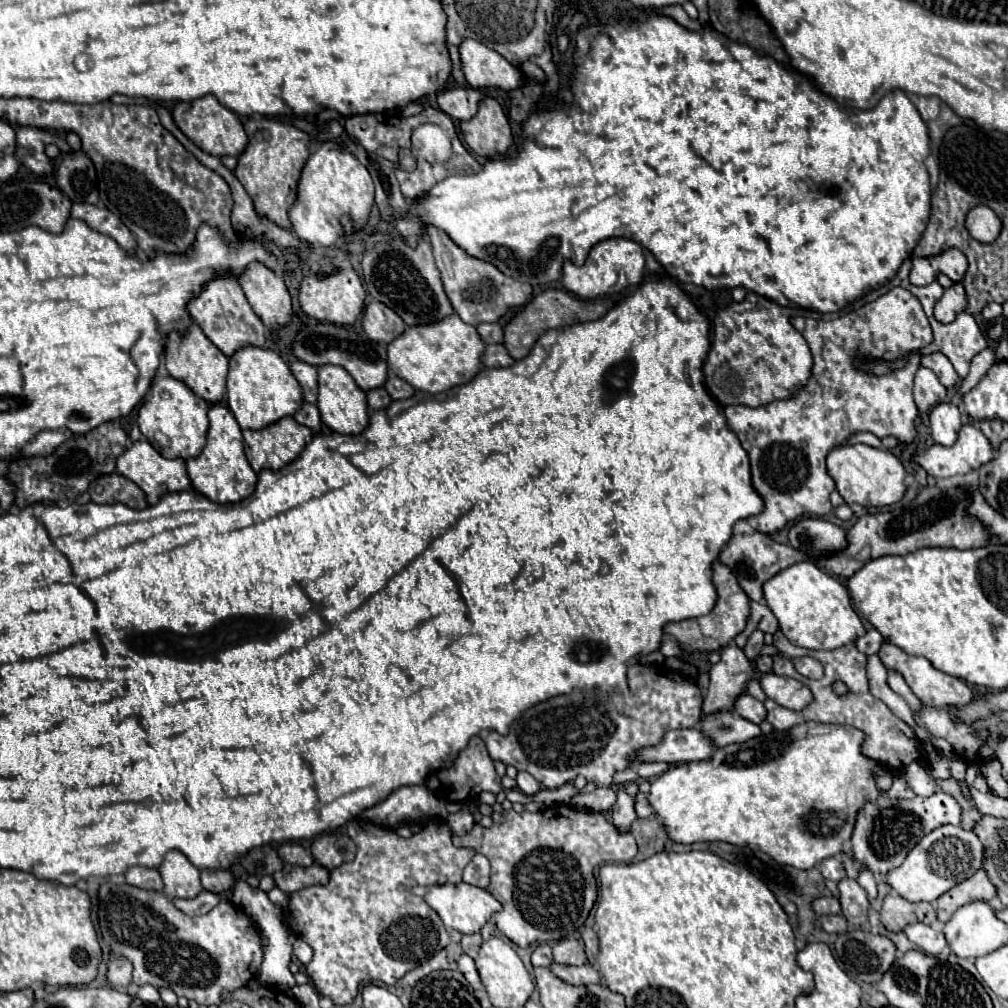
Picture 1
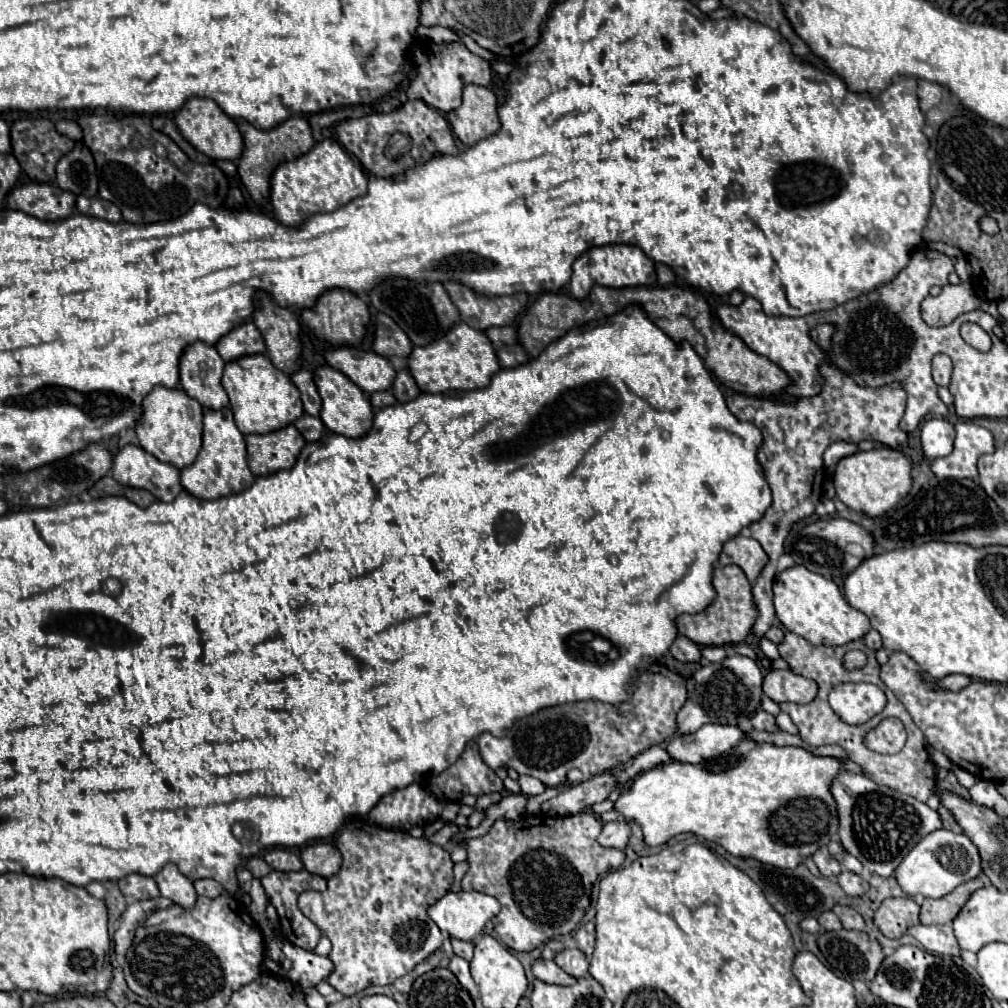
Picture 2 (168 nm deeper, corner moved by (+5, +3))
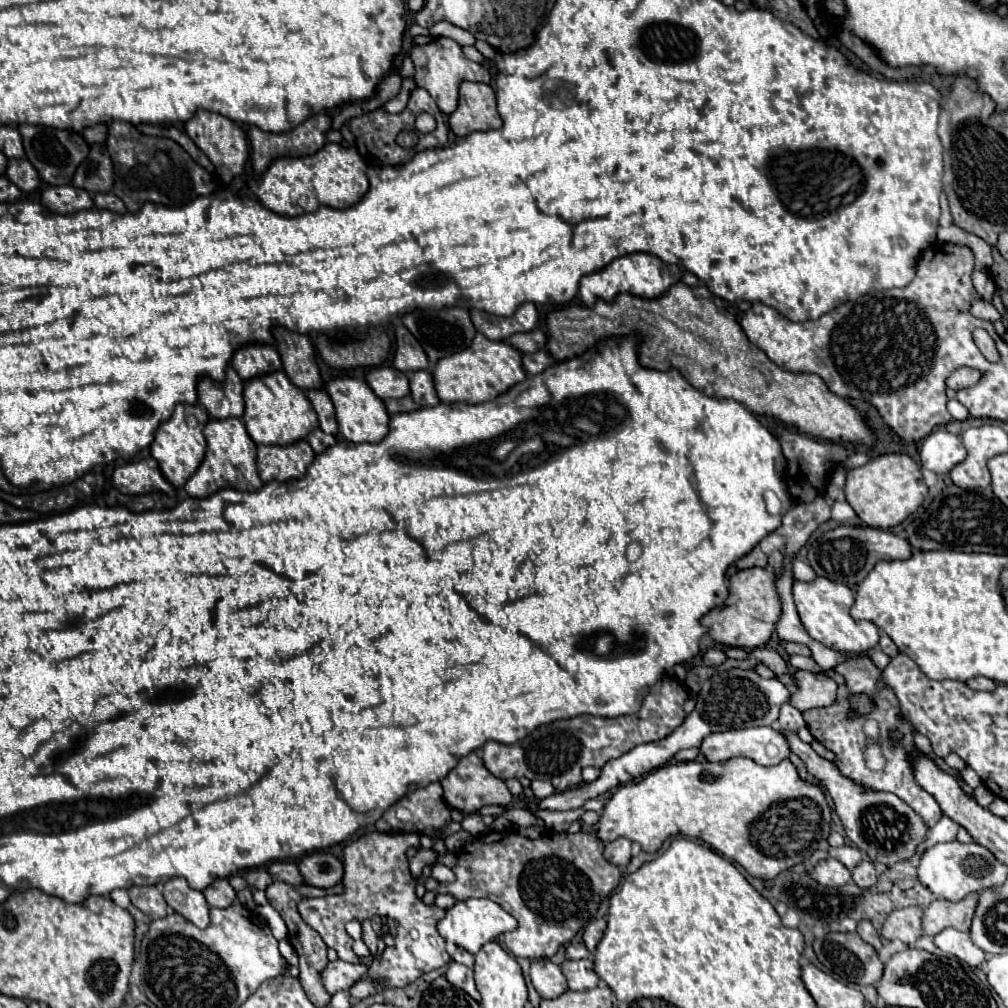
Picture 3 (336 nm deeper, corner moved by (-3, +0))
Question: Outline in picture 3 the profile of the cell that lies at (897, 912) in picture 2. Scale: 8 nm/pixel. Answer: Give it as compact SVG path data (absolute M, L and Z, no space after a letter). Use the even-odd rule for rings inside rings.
M911 906L911 908L901 908L901 910L893 910L881 930L881 936L887 940L901 940L909 946L913 946L917 942L917 938L923 934L921 930L921 916L923 910L919 906Z

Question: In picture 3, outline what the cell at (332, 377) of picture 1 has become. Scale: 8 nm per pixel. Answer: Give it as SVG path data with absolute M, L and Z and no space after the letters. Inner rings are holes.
M335 378L325 386L325 392L331 396L339 432L349 442L381 442L389 432L389 414L385 410L385 402L373 394L367 382L355 378Z

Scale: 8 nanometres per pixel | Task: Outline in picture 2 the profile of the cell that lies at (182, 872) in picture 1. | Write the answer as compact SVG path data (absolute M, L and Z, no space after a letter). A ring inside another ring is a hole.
M167 863L153 879L157 881L161 895L171 899L175 905L179 905L183 909L195 905L197 893L195 893L193 881L189 877L185 877L175 863Z

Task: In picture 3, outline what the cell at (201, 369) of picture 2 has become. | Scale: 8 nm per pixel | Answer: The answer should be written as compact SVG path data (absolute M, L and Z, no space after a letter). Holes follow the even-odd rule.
M229 366L227 378L223 382L215 382L203 378L199 382L199 404L205 406L211 418L223 420L229 416L243 416L243 380Z

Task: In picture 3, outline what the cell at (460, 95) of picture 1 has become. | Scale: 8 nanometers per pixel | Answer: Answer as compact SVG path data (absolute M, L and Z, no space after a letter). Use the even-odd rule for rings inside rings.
M435 38L433 42L429 42L425 46L415 46L409 52L409 56L415 64L415 84L419 88L425 88L431 94L431 98L437 102L439 110L445 114L451 114L457 106L461 80L473 80L473 82L485 82L485 84L489 84L489 80L491 80L487 68L465 58L461 52L461 46L457 42L453 42L451 38Z

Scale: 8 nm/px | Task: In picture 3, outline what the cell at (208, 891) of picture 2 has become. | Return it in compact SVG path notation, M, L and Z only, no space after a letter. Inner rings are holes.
M215 880L203 892L211 908L229 908L237 900L237 892L231 888L227 880Z

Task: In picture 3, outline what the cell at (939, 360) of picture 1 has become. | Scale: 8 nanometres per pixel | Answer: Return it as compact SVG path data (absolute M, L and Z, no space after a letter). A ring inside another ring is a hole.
M959 368L955 370L949 378L947 378L947 386L953 388L953 390L963 390L963 388L969 388L969 386L975 386L981 378L981 372L979 370L973 370L973 368Z

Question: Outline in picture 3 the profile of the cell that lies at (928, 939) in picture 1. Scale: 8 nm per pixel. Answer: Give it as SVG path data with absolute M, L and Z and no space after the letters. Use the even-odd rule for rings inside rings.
M955 928L943 930L941 934L937 934L933 938L933 942L937 944L937 948L941 948L947 954L957 956L959 960L967 962L971 968L981 966L987 958L987 954L973 944L973 940L967 932L961 932L961 930L955 930Z

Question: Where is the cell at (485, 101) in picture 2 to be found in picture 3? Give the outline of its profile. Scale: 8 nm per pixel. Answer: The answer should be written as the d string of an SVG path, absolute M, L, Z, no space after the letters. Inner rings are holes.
M461 82L459 106L449 116L449 126L455 132L455 136L461 138L475 130L499 128L501 118L497 114L493 88L481 82Z

